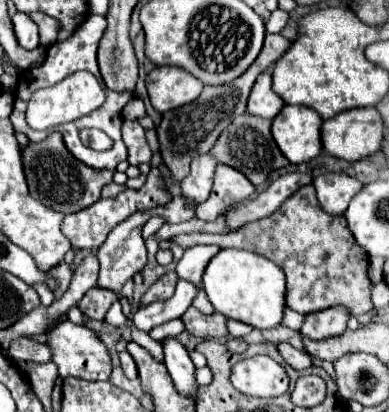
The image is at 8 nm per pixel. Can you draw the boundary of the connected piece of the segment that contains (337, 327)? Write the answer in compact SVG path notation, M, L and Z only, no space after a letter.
M328 307L326 311L316 311L306 315L300 333L310 339L334 337L346 331L348 319L350 319L350 311L346 307Z

